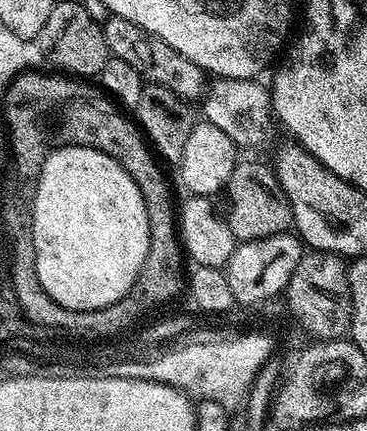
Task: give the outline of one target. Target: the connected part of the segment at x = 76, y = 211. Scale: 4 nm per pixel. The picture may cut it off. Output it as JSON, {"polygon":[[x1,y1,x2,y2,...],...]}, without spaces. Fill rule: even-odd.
{"polygon":[[65,145,61,150,54,151,46,158,39,176,38,186,34,196,34,217,31,220,32,236,35,244,35,270,44,292,56,304,62,304,64,308,72,310,100,310,108,305,116,304,132,289,137,274,148,256,148,212,144,208,144,196,140,196,140,188,136,188,136,180,124,172,121,162,117,162,110,154,99,150,93,150,87,146]]}

